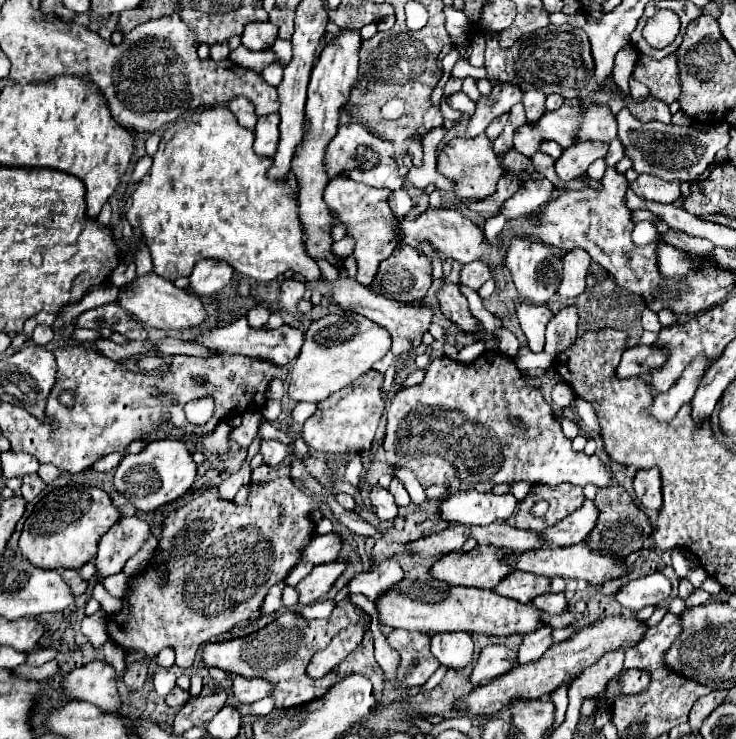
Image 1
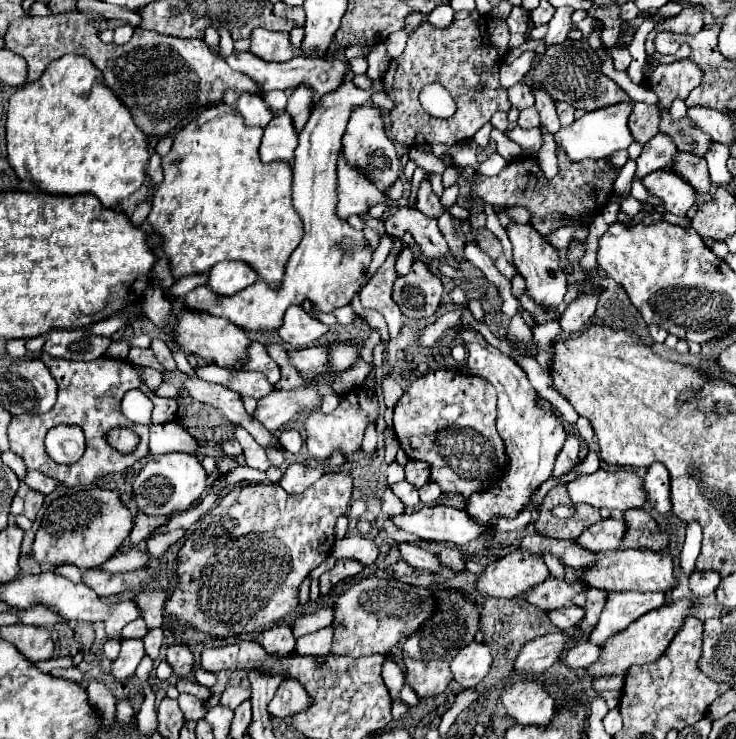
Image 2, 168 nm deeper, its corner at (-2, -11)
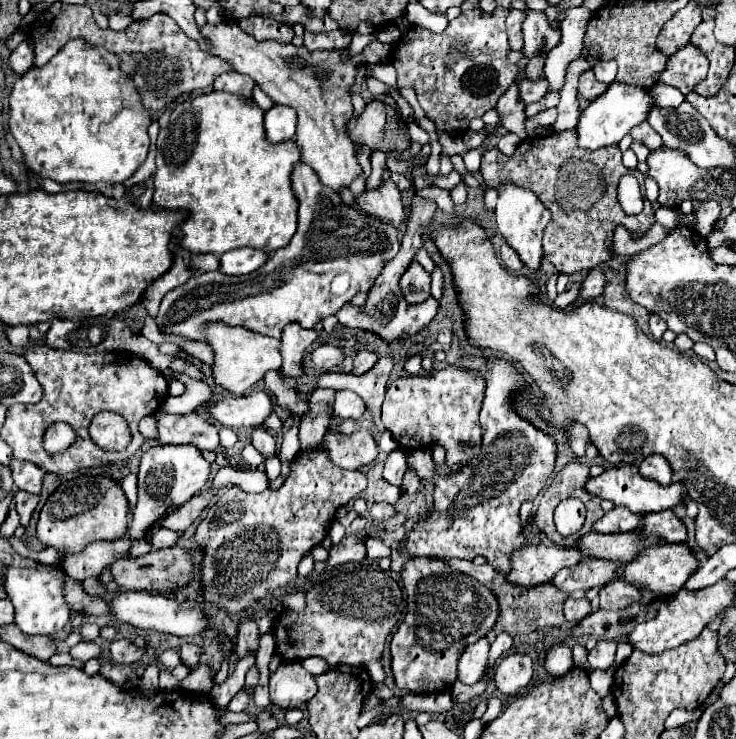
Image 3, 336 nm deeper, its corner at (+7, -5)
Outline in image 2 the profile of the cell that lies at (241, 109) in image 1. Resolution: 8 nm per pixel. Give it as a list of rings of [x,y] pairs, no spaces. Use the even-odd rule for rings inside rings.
[[[225,92],[223,102],[239,112],[245,118],[247,126],[265,128],[273,118],[269,108],[265,106],[265,100],[261,100],[261,96],[253,96],[251,92]]]

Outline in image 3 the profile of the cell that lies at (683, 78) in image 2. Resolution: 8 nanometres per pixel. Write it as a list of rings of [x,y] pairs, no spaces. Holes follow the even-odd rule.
[[[686,44],[676,52],[674,56],[668,58],[668,66],[660,74],[662,84],[676,86],[682,94],[692,92],[692,86],[704,78],[708,72],[708,58],[696,50],[696,46]]]

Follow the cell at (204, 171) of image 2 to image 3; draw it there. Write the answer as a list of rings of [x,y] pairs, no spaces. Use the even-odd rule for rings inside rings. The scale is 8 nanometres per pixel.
[[[210,92],[190,102],[182,102],[170,114],[170,126],[158,134],[154,198],[152,206],[160,210],[186,210],[188,218],[182,222],[180,248],[190,254],[224,254],[234,248],[256,248],[268,256],[284,248],[296,232],[296,198],[290,190],[288,176],[294,162],[300,160],[300,150],[294,142],[268,146],[264,142],[262,118],[264,110],[254,100],[236,98],[232,94]]]

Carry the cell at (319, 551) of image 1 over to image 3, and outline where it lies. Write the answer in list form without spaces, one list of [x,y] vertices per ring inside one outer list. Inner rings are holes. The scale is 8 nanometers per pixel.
[[[368,536],[368,538],[364,540],[364,546],[366,546],[366,556],[368,556],[370,560],[380,560],[380,558],[390,556],[390,548],[388,548],[380,538]]]

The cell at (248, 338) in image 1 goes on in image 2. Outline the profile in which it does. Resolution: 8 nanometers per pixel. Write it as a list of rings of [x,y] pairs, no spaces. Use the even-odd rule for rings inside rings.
[[[309,346],[299,352],[289,352],[289,358],[305,378],[321,374],[329,364],[329,352],[325,346]]]

